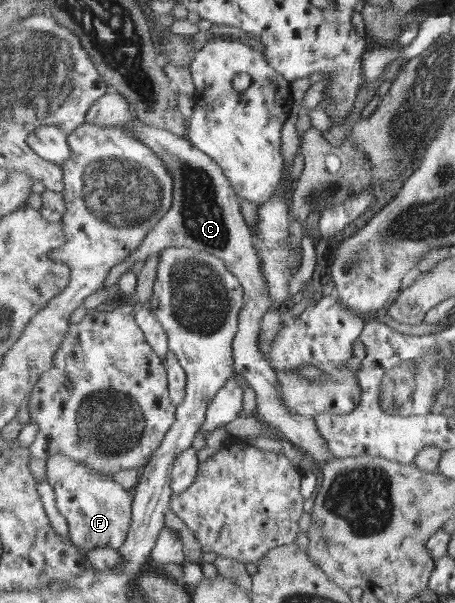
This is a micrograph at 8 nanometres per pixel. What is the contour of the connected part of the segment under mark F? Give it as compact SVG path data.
M60 453L47 460L46 479L56 492L60 512L68 519L72 549L83 552L99 548L119 550L126 543L133 516L131 490L112 481L103 471L93 470Z

